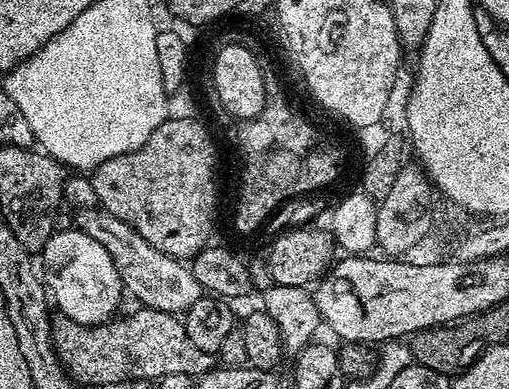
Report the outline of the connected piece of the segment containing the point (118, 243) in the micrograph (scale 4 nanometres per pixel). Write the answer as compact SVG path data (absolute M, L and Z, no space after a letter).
M83 208L76 214L79 215L76 216L74 225L78 229L84 230L89 236L93 236L93 240L97 240L97 244L101 244L101 248L105 248L105 252L109 252L109 256L113 259L113 264L123 281L124 291L130 297L132 294L139 301L136 303L140 307L169 312L170 314L179 316L188 310L190 306L197 304L199 298L204 297L204 288L201 284L197 284L197 276L193 276L190 265L184 264L180 259L169 256L157 248L153 248L133 227L125 224L117 216L113 216L113 212L102 208Z

